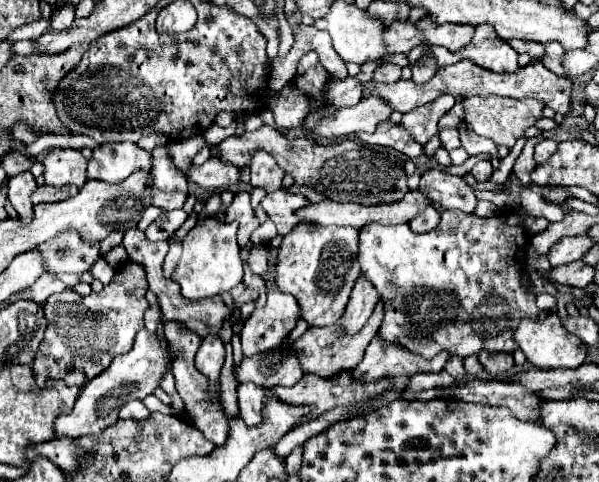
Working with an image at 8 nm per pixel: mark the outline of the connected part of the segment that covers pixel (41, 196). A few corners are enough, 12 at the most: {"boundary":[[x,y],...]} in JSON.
{"boundary":[[40,185],[32,203],[54,203],[76,195],[74,185]]}

